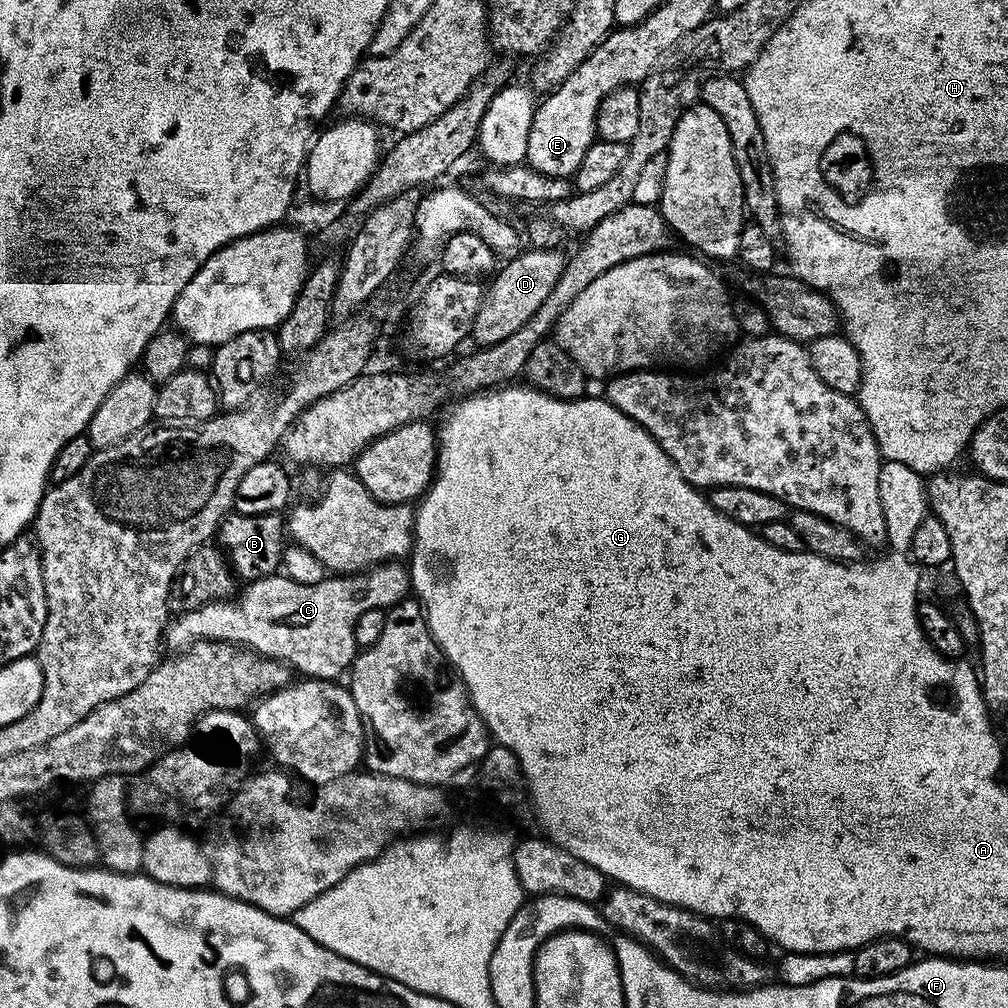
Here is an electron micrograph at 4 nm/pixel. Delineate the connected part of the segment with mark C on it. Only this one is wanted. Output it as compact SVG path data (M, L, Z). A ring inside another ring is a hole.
M400 562L376 564L365 572L332 574L327 578L317 584L303 584L277 574L245 583L241 596L236 594L181 611L180 617L169 623L163 643L172 650L183 650L193 640L221 640L280 660L301 677L339 681L358 655L355 642L358 618L366 611L387 610L405 599L410 581L407 567Z

